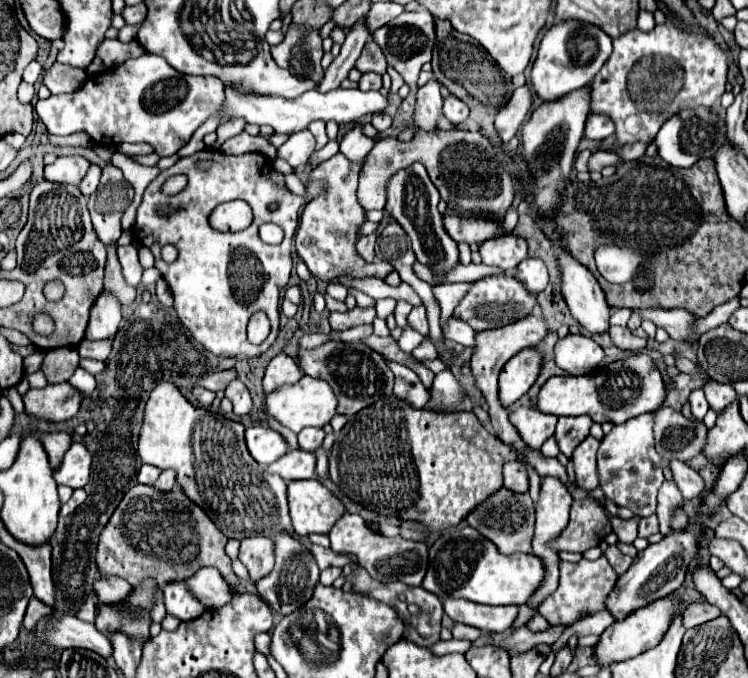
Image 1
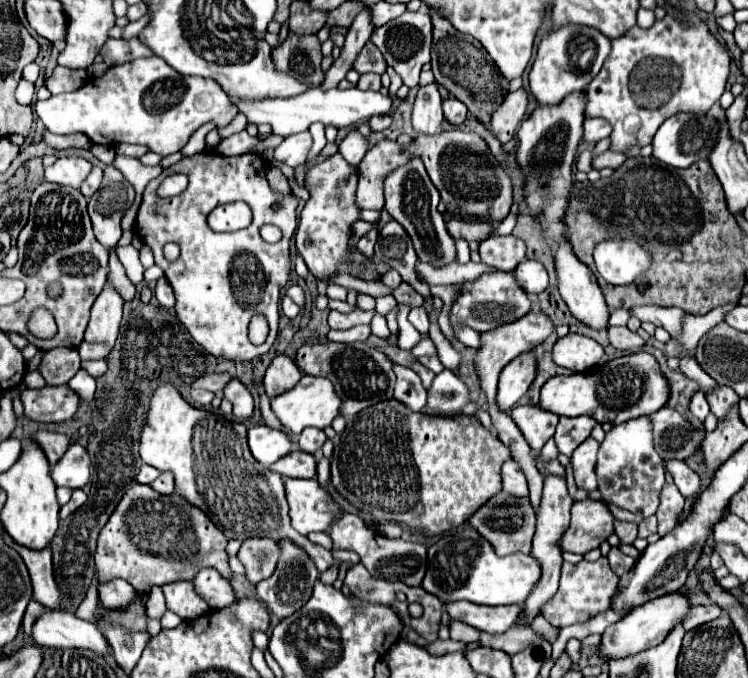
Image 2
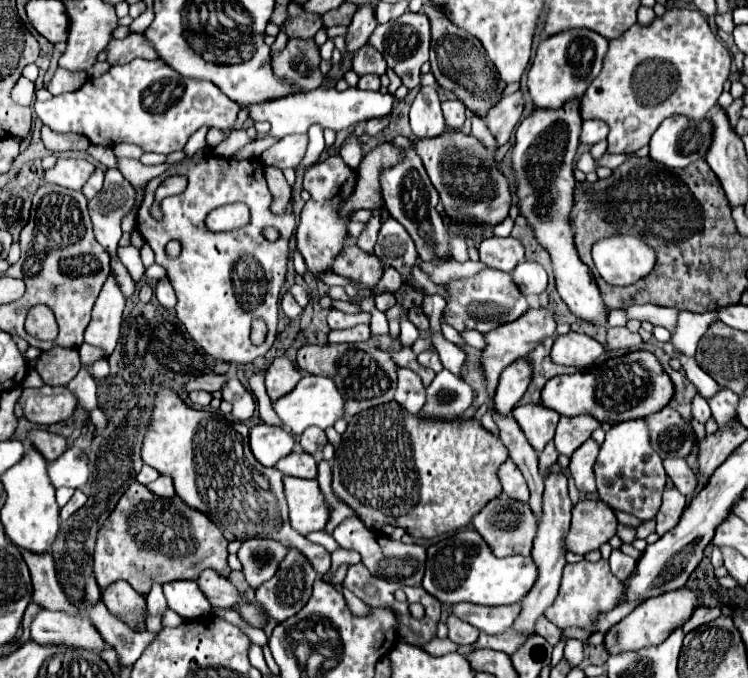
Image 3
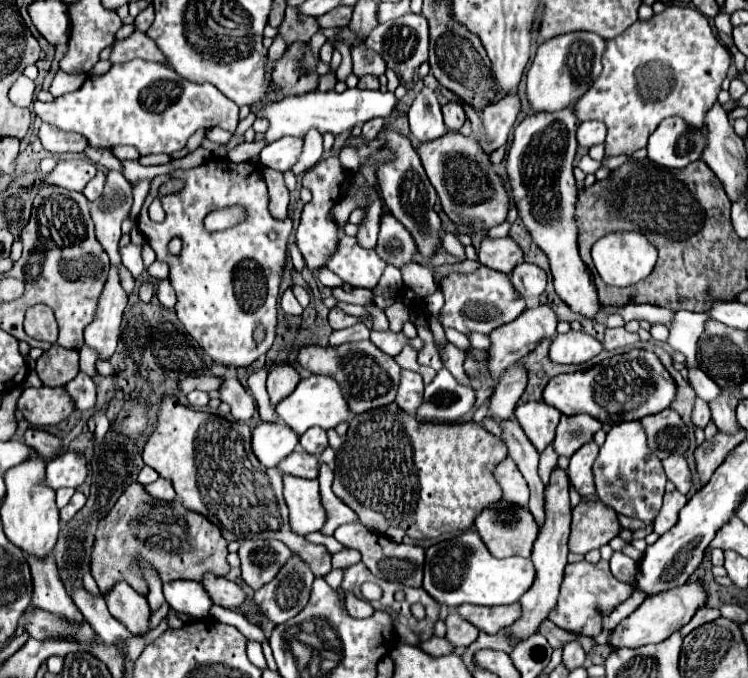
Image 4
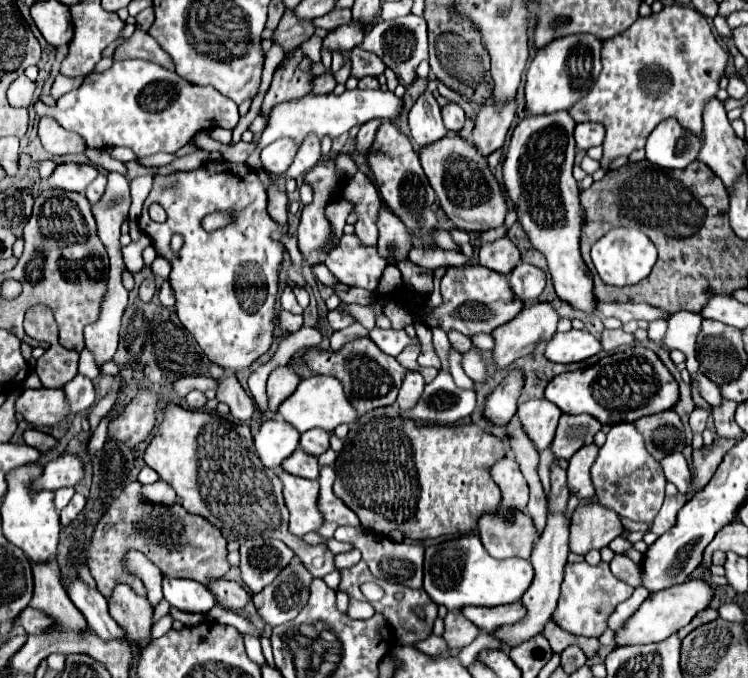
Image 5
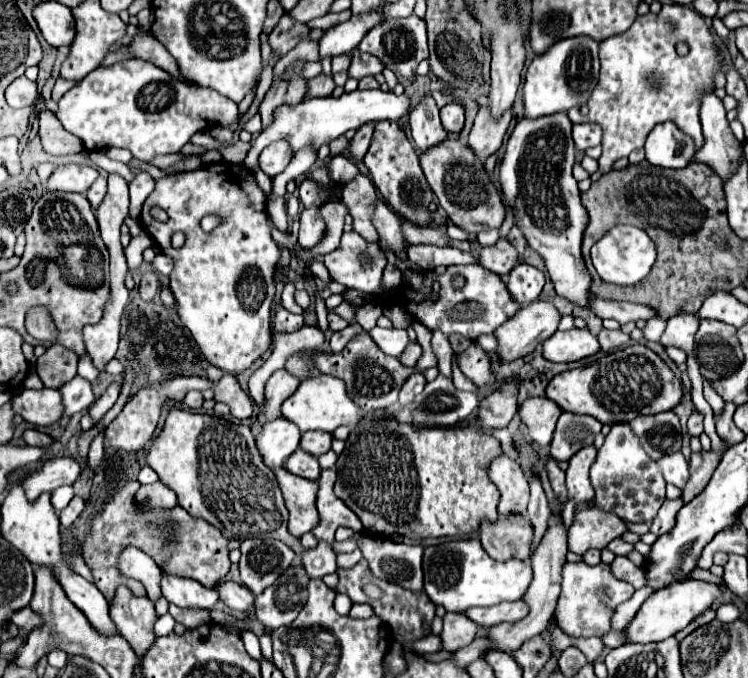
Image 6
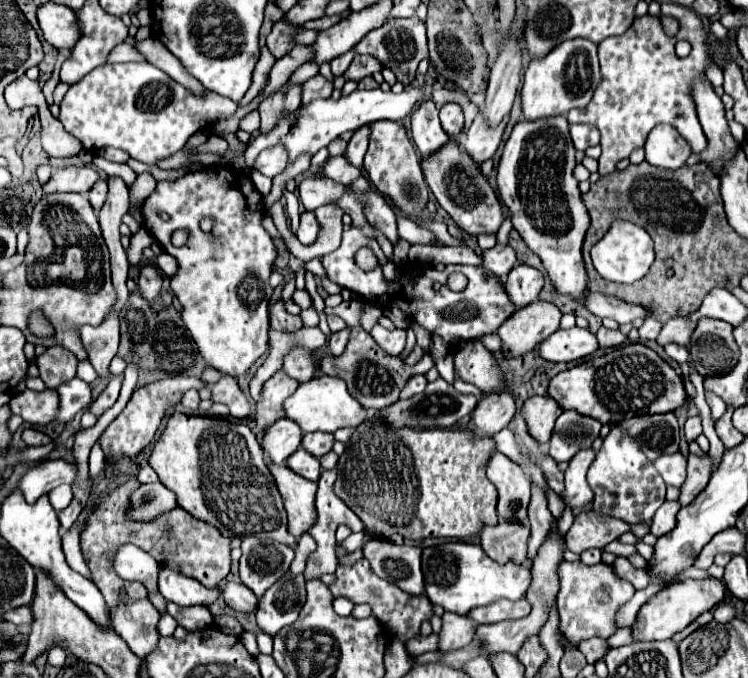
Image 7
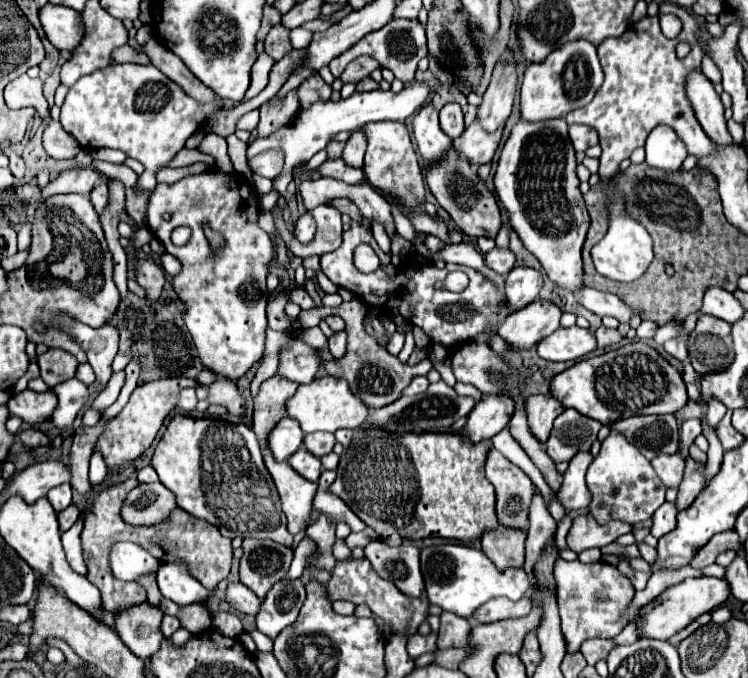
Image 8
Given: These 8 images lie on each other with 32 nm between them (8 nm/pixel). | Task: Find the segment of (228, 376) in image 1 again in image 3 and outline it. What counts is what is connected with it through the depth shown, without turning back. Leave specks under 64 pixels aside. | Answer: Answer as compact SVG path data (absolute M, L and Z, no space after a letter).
M206 374L206 376L200 376L200 378L188 380L188 382L184 384L184 390L186 390L186 392L192 392L192 390L208 390L208 392L214 392L214 390L220 390L224 382L226 382L226 376Z

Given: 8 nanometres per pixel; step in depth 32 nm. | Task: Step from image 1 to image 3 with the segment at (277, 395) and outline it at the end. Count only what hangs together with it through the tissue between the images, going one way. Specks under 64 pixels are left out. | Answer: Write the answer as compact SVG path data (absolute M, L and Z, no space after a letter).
M304 376L290 394L282 396L272 406L274 406L276 414L280 416L282 424L288 426L296 436L300 436L310 426L318 426L318 428L326 430L326 428L334 426L340 418L346 416L344 400L342 400L336 384L326 376Z

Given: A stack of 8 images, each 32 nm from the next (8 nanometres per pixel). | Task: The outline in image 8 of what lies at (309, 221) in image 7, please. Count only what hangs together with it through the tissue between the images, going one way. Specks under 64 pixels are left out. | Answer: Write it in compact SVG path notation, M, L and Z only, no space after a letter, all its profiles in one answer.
M304 214L298 218L296 222L296 228L294 228L294 236L300 240L300 242L310 242L314 238L314 232L316 232L316 224L312 220L310 214Z

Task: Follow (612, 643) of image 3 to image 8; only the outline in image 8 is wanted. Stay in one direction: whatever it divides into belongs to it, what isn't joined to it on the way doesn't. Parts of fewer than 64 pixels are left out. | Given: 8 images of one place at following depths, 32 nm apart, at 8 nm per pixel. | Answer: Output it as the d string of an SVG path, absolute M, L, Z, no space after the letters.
M712 576L686 578L684 582L664 590L654 602L650 602L648 606L642 608L640 622L638 622L640 634L648 636L648 638L656 638L656 640L666 640L666 638L674 636L676 632L680 632L682 628L686 628L698 616L712 612L714 608L726 604L730 596L732 596L732 590L728 588L724 578L712 578Z

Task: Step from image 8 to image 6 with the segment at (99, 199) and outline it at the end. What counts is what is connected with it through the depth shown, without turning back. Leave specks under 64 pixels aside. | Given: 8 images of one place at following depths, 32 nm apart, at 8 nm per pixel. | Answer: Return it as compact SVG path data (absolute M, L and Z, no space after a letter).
M100 174L100 178L88 190L88 200L90 200L92 208L98 208L102 204L104 196L106 196L106 176Z

